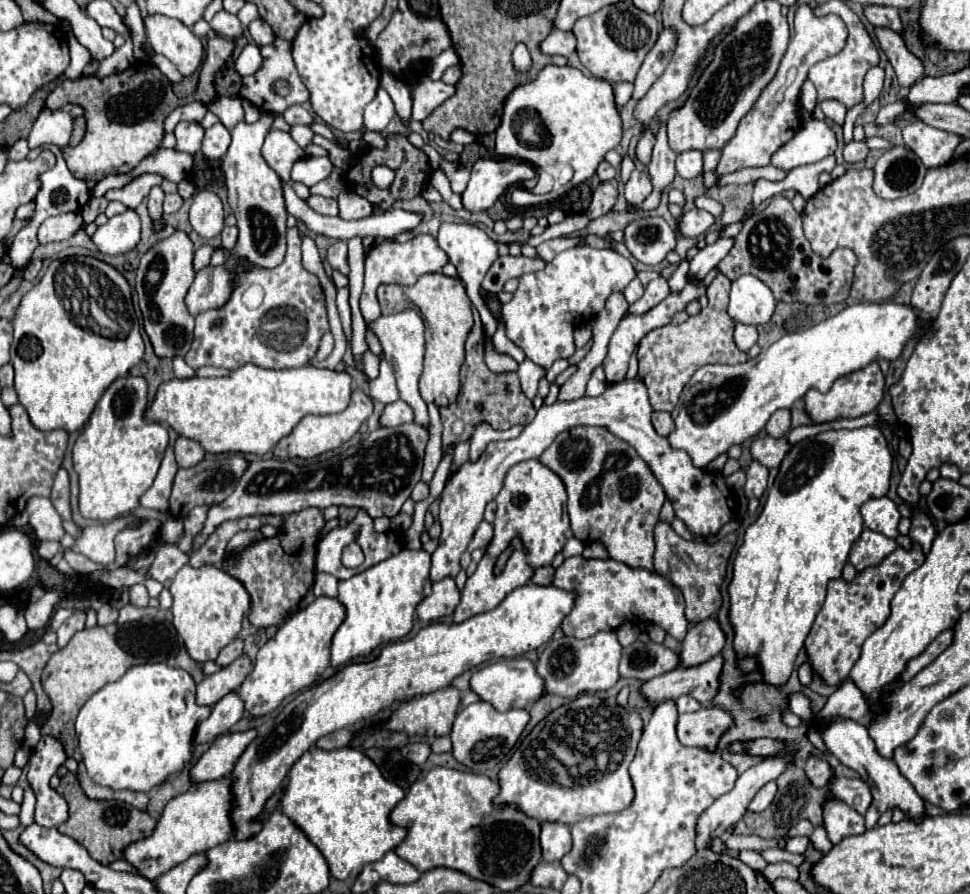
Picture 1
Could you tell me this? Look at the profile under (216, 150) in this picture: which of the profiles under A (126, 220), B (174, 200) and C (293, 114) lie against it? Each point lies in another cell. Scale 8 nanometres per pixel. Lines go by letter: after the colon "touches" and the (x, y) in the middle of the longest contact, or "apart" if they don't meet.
A: apart
B: apart
C: apart

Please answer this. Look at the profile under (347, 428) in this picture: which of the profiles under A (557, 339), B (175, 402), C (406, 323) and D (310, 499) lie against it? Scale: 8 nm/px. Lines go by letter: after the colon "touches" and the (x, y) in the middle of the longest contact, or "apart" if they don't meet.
A: apart
B: touches (313, 414)
C: apart
D: touches (283, 458)

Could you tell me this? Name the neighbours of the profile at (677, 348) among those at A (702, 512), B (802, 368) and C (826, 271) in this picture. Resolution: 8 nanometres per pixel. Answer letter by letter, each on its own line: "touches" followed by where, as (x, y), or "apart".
A: touches (647, 391)
B: touches (701, 367)
C: touches (726, 276)

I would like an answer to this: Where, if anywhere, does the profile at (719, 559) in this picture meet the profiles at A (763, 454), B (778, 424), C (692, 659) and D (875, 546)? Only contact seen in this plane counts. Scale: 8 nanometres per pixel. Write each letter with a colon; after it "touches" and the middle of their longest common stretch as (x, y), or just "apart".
A: apart
B: apart
C: touches (702, 621)
D: apart

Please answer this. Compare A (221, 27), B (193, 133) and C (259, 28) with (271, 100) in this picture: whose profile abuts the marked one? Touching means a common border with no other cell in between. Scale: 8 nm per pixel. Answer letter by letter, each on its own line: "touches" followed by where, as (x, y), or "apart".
A: apart
B: apart
C: touches (269, 43)

